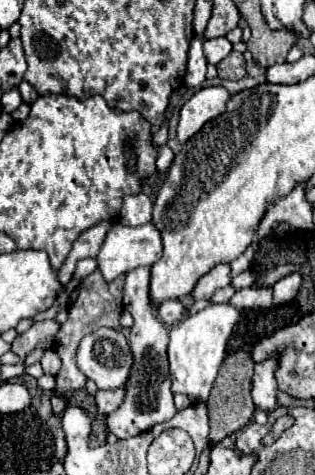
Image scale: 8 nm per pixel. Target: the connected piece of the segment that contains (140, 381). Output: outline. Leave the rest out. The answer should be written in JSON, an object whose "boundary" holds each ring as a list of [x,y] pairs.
{"boundary":[[[134,269],[126,275],[124,281],[124,303],[126,311],[134,317],[134,325],[130,329],[130,349],[134,353],[134,367],[130,371],[130,379],[126,385],[126,397],[118,411],[108,415],[108,429],[118,439],[128,439],[132,435],[140,435],[150,427],[164,423],[176,415],[176,407],[170,391],[170,375],[168,375],[168,329],[162,321],[156,319],[154,307],[148,299],[148,283],[150,269]]]}

